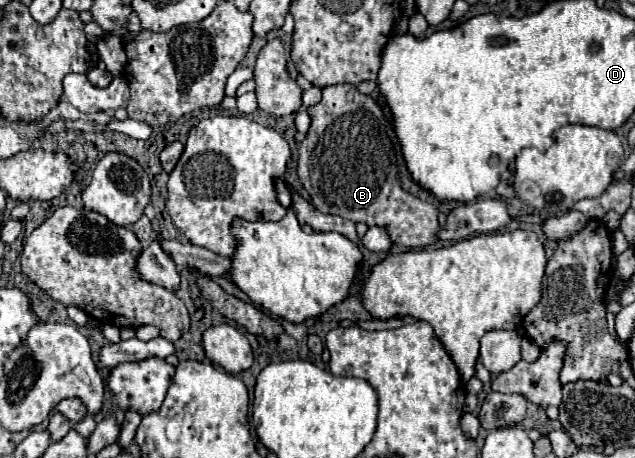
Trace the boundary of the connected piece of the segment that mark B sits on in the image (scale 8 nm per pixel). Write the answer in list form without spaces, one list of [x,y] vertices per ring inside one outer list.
[[[334,84],[324,88],[324,96],[316,106],[306,108],[312,124],[304,142],[298,144],[298,178],[302,188],[308,190],[312,204],[322,214],[336,214],[352,222],[364,222],[368,226],[380,226],[388,232],[390,240],[398,246],[424,248],[438,240],[438,208],[432,202],[424,202],[410,192],[402,190],[398,180],[396,150],[390,136],[390,122],[382,108],[370,96],[356,90],[354,84]]]

